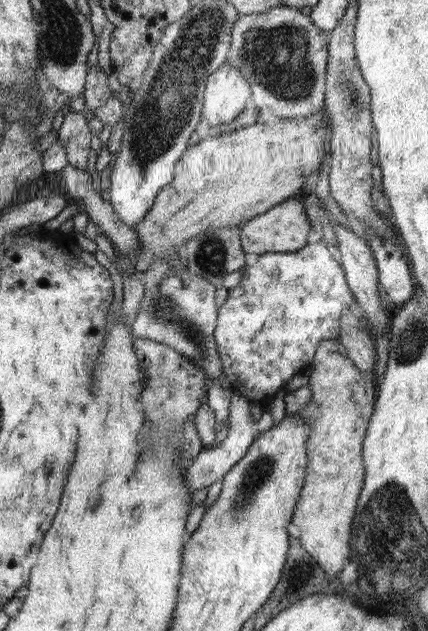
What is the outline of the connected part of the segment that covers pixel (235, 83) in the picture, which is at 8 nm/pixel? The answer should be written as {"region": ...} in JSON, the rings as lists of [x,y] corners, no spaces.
{"region":[[[223,63],[208,78],[202,119],[209,122],[209,126],[215,126],[212,127],[213,130],[227,128],[227,124],[233,122],[235,117],[241,114],[249,97],[252,97],[252,94],[247,77],[240,72],[239,68]]]}

